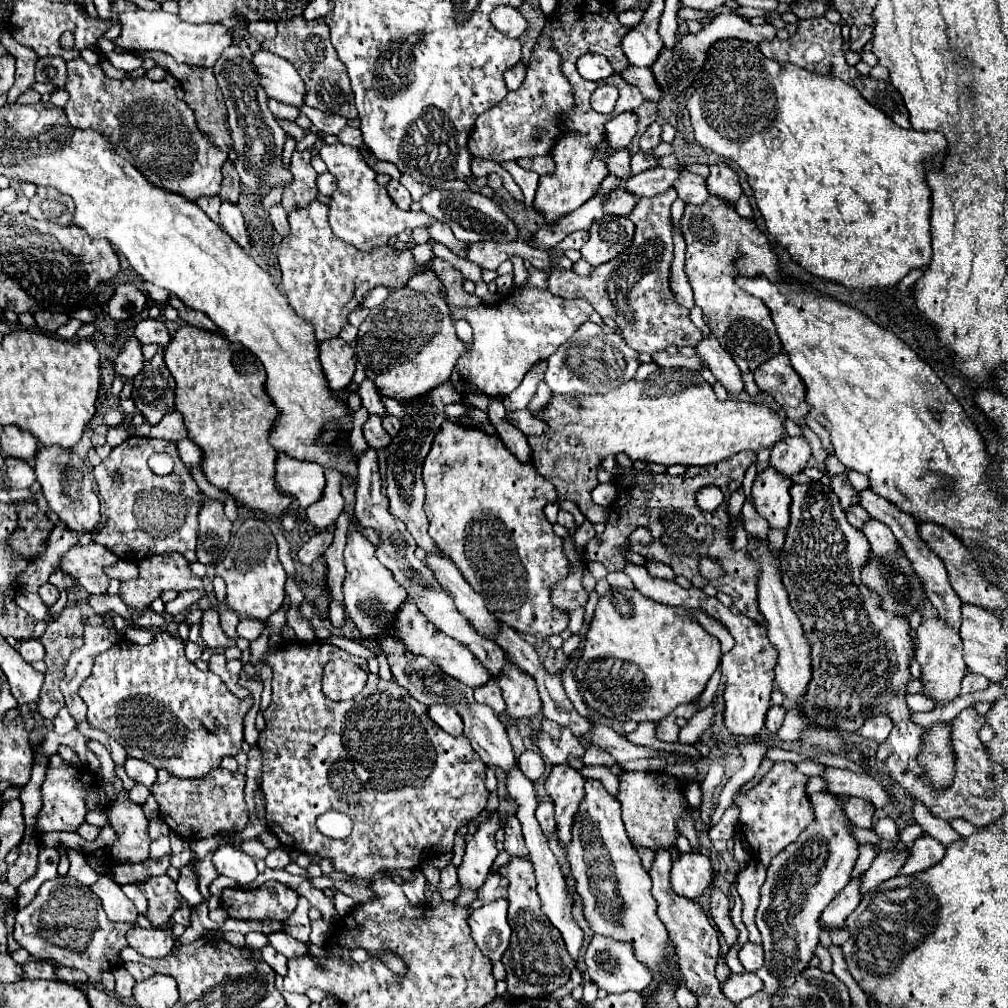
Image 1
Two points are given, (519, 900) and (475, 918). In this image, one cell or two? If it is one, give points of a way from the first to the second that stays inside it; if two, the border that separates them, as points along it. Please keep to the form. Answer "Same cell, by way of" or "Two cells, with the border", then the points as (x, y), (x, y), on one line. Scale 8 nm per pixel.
Two cells, with the border (501, 961), (512, 934), (512, 928), (509, 924), (509, 903), (507, 898)

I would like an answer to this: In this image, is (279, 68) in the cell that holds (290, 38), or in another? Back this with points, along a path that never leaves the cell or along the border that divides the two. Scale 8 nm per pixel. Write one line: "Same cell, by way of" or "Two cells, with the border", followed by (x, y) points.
Two cells, with the border (262, 48), (287, 59), (292, 65), (296, 66), (298, 73), (300, 73), (305, 81), (305, 105)

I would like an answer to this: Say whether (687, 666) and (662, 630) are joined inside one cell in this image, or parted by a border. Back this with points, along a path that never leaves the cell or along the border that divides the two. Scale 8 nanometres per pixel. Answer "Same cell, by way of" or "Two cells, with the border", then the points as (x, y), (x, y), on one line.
Same cell, by way of (670, 664)

